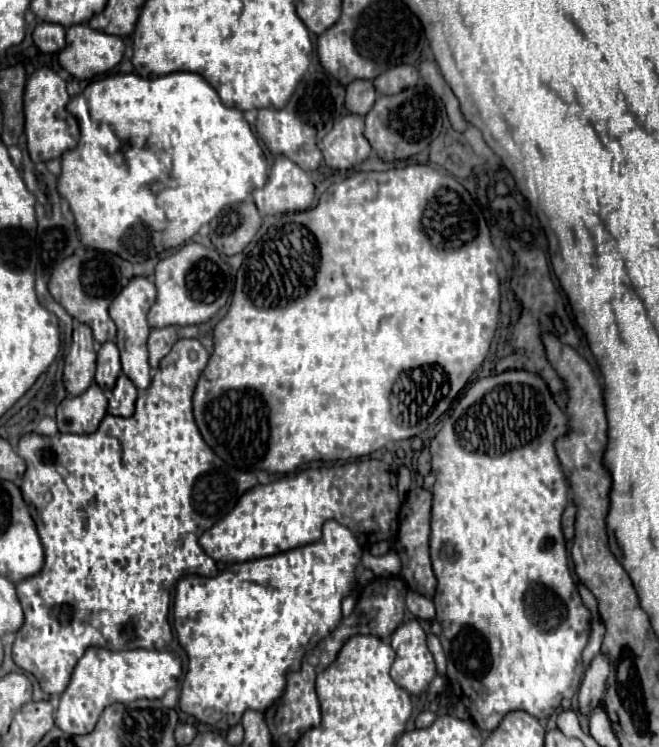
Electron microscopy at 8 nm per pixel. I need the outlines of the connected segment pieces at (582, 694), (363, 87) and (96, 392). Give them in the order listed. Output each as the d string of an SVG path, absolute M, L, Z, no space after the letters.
M597 653L585 669L585 679L579 689L579 707L583 715L589 715L597 707L605 693L605 683L609 677L609 659L605 653Z
M353 81L347 85L345 107L349 113L367 115L375 103L375 97L377 97L377 93L373 87L373 81Z
M97 383L77 395L65 397L57 407L57 425L61 433L95 433L107 415L107 397Z

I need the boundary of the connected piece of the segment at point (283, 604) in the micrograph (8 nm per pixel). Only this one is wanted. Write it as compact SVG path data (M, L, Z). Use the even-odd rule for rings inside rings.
M329 519L323 525L323 537L321 537L321 541L315 541L315 543L311 543L307 547L297 547L297 549L291 549L291 551L285 551L285 553L277 553L277 555L271 555L271 557L261 557L261 559L237 563L237 571L227 569L227 571L223 571L223 573L219 573L215 577L197 577L197 575L183 577L177 583L175 605L173 605L177 639L183 645L183 649L187 651L187 657L189 657L187 675L185 675L183 685L181 685L181 699L179 699L181 711L193 715L201 723L207 723L211 727L217 727L221 731L227 731L227 729L231 729L233 725L237 725L241 721L241 715L247 709L265 711L267 707L271 707L283 695L287 673L299 669L299 663L301 663L301 657L305 655L305 651L311 649L313 645L317 645L323 637L327 637L337 627L337 623L341 619L341 601L347 595L351 595L351 591L355 589L355 569L361 563L361 555L363 555L363 551L359 547L355 535L345 525L339 525L337 521Z

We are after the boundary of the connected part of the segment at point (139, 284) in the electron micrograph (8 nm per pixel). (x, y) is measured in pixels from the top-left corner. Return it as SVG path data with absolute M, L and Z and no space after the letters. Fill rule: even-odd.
M133 277L129 285L113 299L109 307L109 315L117 325L117 347L121 353L121 365L123 373L137 385L139 391L147 389L151 383L151 369L147 363L147 337L149 337L149 325L147 325L147 313L157 297L155 285L147 277Z

